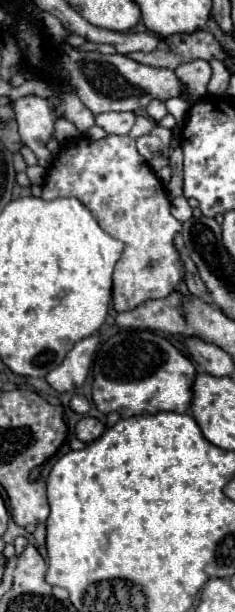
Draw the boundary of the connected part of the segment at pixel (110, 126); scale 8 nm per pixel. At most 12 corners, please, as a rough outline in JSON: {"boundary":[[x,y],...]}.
{"boundary":[[100,113],[96,123],[114,135],[126,135],[136,113]]}

